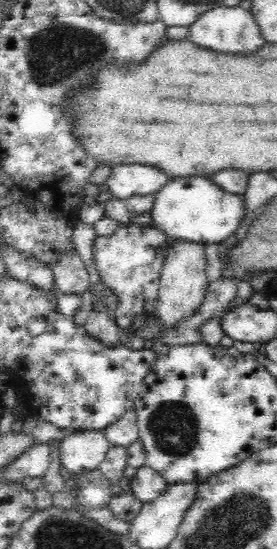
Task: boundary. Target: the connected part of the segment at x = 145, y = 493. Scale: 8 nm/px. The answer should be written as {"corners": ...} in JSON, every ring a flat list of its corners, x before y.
{"corners":[[144,464,137,468,135,476,128,482,127,488,144,505,163,496,168,485,167,480,160,476,159,472]]}

